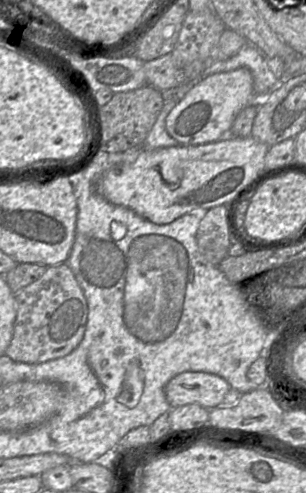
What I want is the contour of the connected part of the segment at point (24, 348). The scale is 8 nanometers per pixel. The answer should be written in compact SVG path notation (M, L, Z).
M66 263L47 267L35 282L15 294L17 314L12 340L5 354L22 363L43 363L70 354L82 341L88 317L88 304L83 290Z

